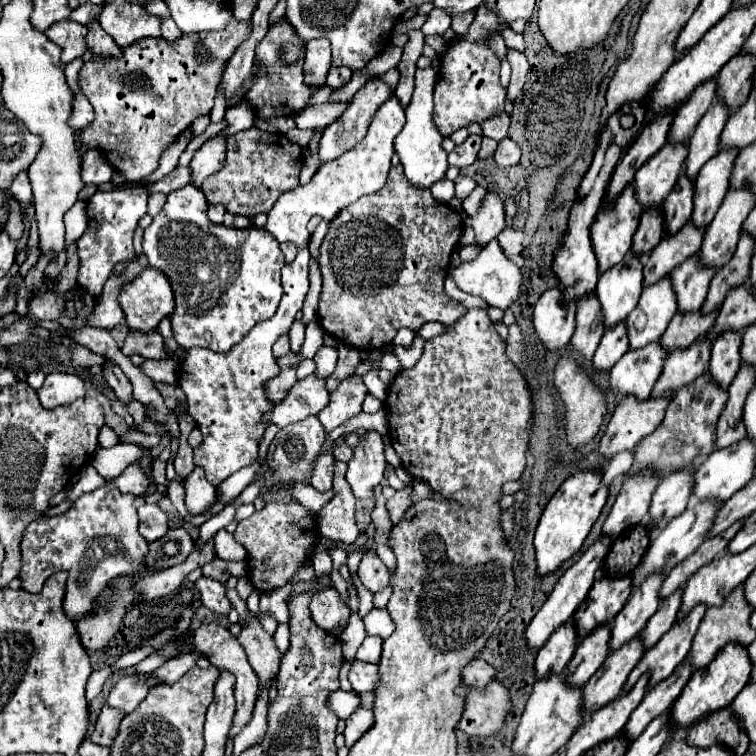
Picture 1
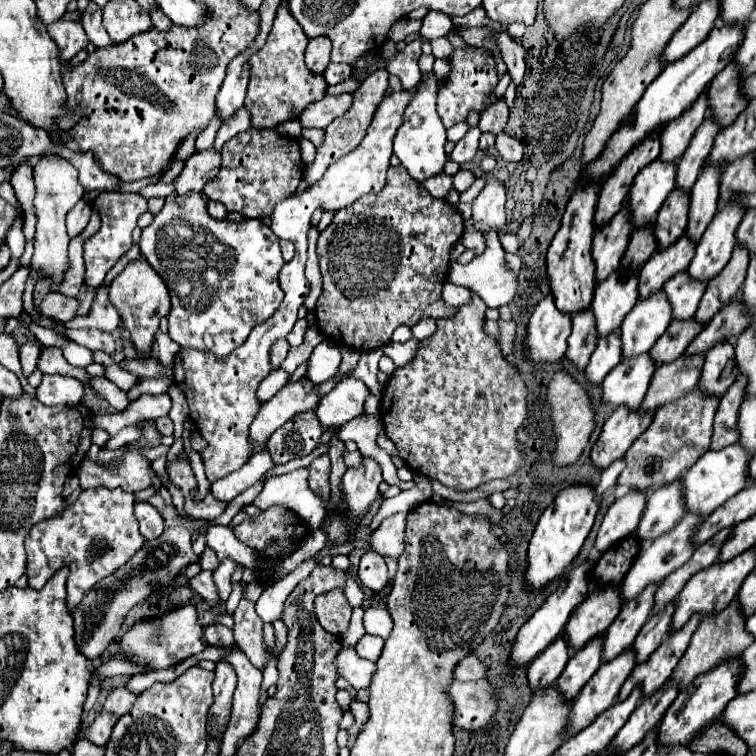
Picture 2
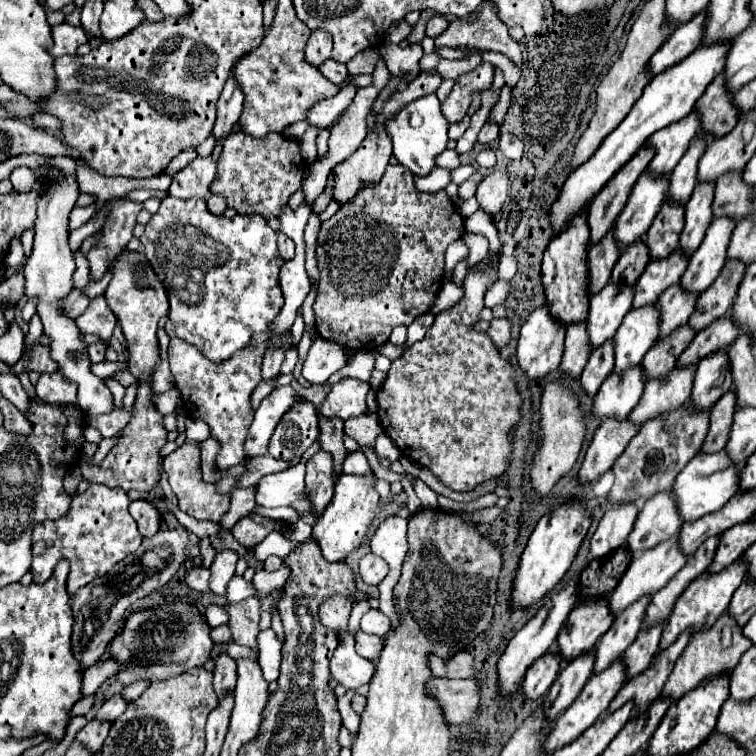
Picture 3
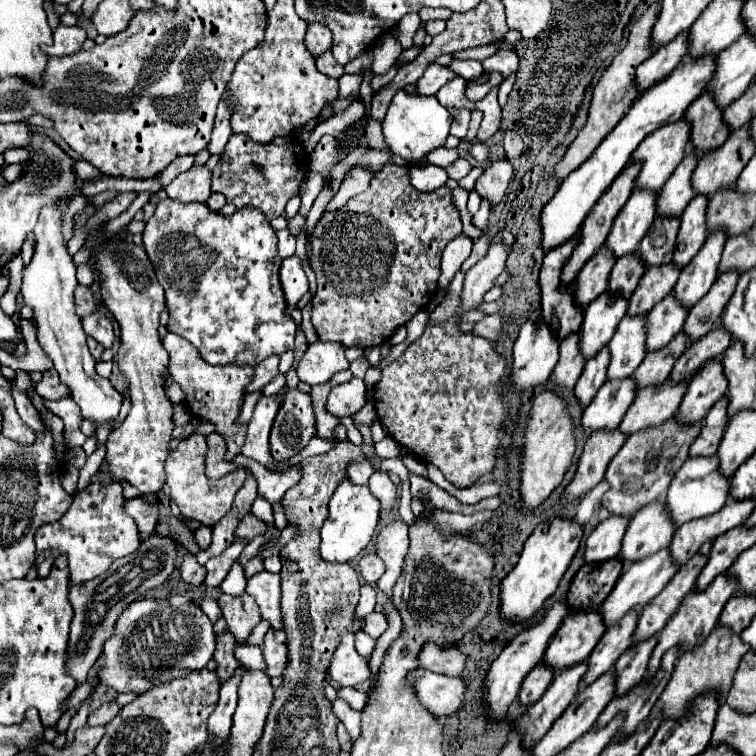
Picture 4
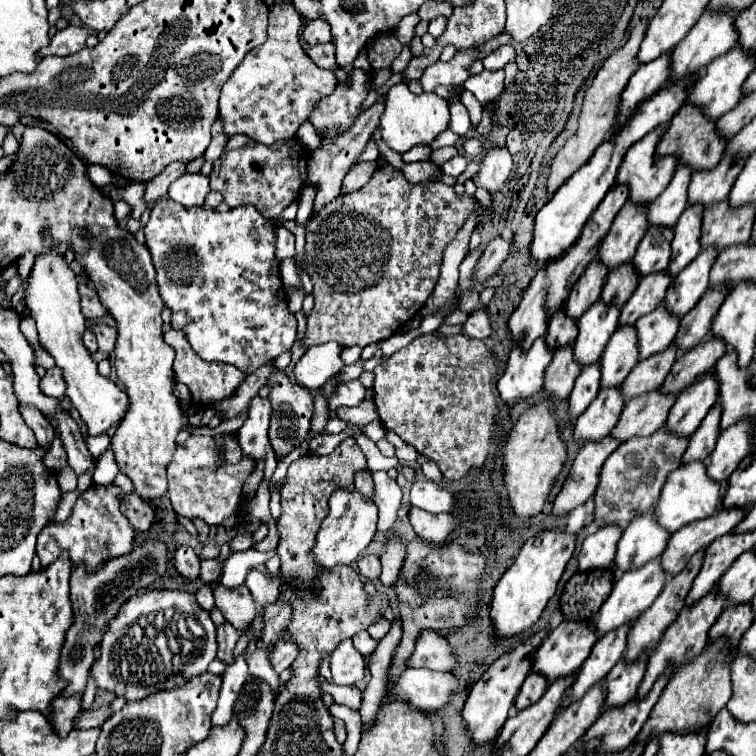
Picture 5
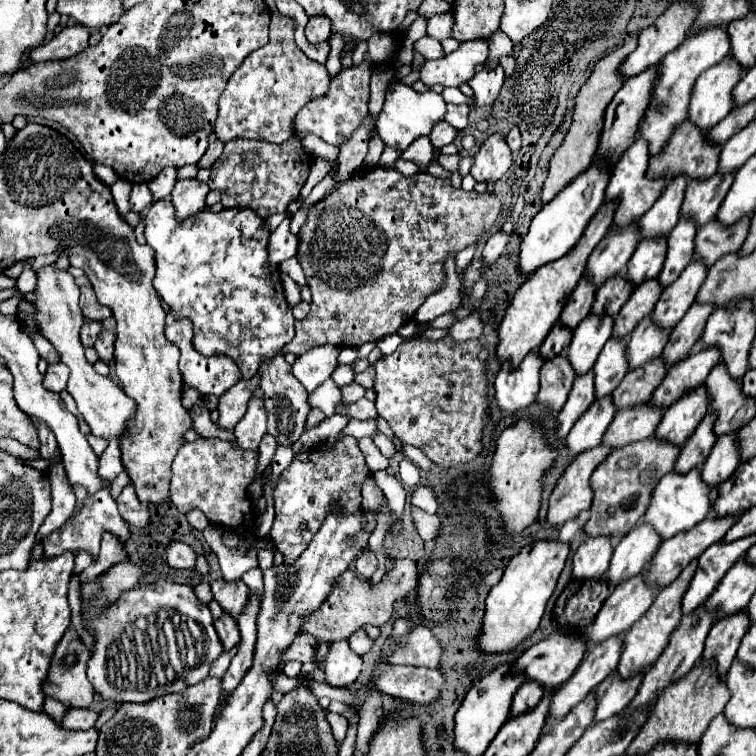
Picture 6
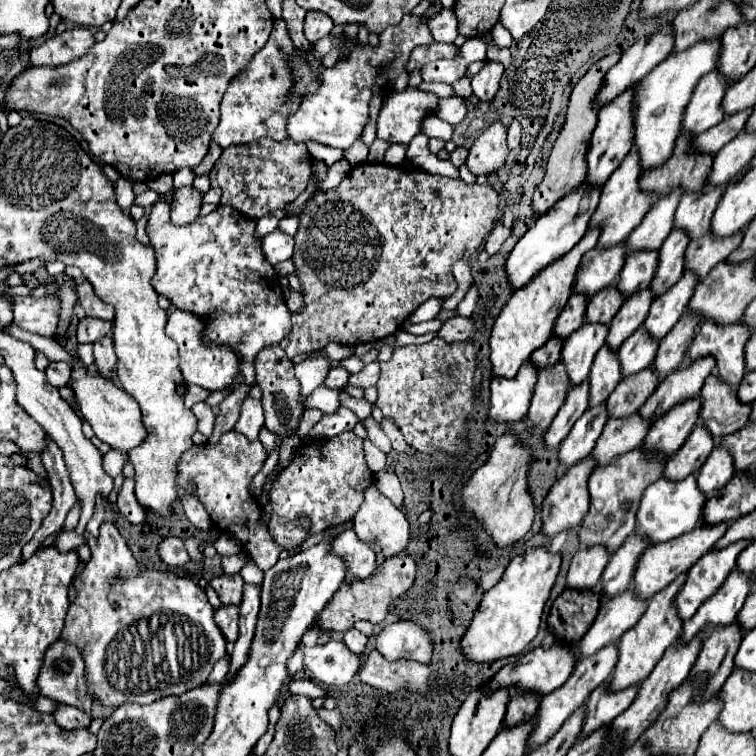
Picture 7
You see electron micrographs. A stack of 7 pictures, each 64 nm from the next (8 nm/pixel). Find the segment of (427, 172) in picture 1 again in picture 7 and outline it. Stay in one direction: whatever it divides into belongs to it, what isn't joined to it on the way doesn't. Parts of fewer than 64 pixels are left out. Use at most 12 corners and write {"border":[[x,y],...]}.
{"border":[[410,86],[388,92],[378,138],[408,144],[436,114],[436,94]]}

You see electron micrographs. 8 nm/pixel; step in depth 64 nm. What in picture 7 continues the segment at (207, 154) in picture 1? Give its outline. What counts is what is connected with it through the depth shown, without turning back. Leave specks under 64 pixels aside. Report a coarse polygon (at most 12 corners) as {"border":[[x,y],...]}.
{"border":[[174,190],[172,224],[188,224],[200,214],[202,192]]}

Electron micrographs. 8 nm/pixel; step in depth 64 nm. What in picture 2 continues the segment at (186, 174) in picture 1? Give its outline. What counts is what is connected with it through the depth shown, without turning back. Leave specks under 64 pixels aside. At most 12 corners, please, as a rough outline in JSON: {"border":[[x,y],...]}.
{"border":[[174,182],[150,184],[140,190],[144,198],[166,198],[174,192]]}

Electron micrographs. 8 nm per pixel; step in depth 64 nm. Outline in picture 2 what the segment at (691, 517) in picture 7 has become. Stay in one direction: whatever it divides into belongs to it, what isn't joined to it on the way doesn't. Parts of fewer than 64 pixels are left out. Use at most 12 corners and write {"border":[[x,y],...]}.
{"border":[[740,444],[708,450],[682,478],[688,512],[708,516],[748,482]]}

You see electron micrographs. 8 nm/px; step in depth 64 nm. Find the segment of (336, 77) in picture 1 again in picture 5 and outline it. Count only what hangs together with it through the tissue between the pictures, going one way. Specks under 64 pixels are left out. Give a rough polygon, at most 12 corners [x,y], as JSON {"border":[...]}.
{"border":[[332,42],[308,46],[304,50],[318,68],[338,68]]}

